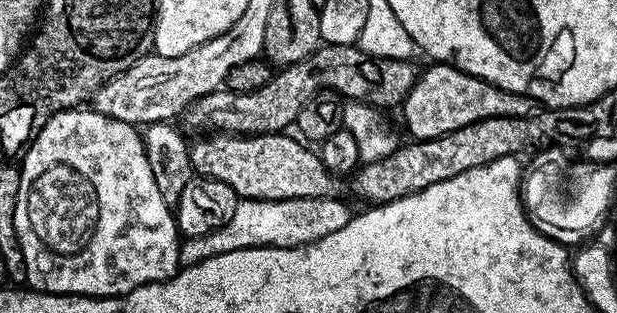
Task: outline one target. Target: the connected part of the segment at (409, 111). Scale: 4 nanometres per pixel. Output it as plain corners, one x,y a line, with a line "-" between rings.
444,64
430,65
430,70
420,71
417,83
405,97
405,126
409,129
408,137
413,140
438,138
455,128
475,124
479,120
498,118
499,116
519,116
528,118
534,113
535,103
528,94
507,92
495,84
471,76
453,66

